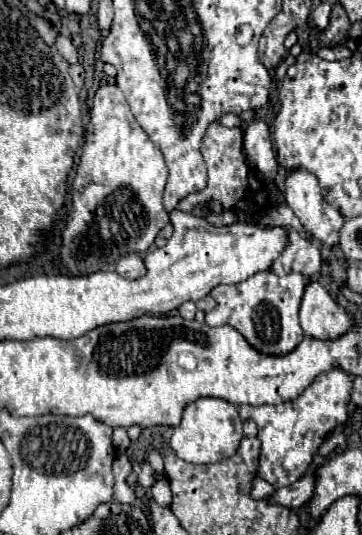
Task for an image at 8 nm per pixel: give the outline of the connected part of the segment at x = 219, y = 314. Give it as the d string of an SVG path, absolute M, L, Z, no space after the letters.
M260 271L242 283L218 285L210 293L218 305L212 313L206 315L206 323L210 327L232 325L256 351L264 355L288 355L304 339L298 321L298 309L308 283L310 279L302 273L278 277L272 271Z

